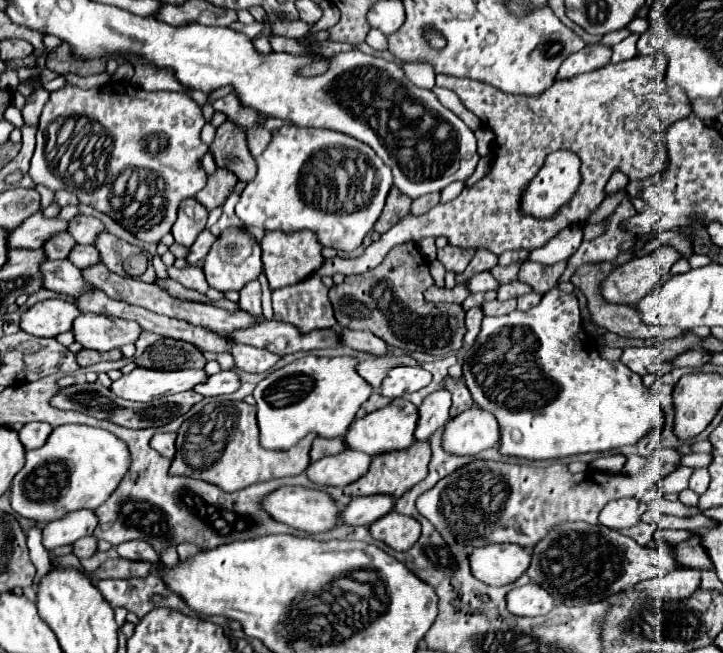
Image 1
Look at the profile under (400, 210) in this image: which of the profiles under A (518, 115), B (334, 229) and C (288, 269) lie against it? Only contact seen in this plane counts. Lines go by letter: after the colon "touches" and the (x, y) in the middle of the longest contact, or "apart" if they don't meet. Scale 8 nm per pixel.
A: touches (396, 224)
B: touches (383, 206)
C: apart

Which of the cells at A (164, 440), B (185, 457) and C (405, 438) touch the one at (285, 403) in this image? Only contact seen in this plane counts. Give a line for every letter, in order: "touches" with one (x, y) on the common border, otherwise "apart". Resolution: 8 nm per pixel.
A: apart
B: touches (275, 449)
C: touches (348, 427)

